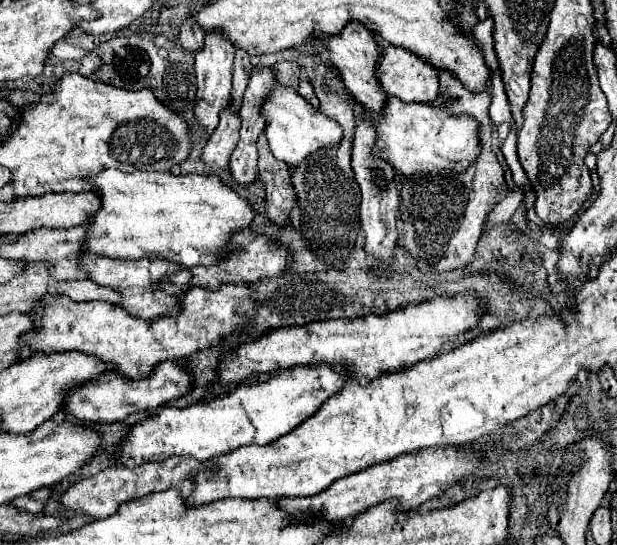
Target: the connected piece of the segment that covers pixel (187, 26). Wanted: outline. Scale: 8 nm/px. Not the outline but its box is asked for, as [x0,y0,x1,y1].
[178,17,204,53]

